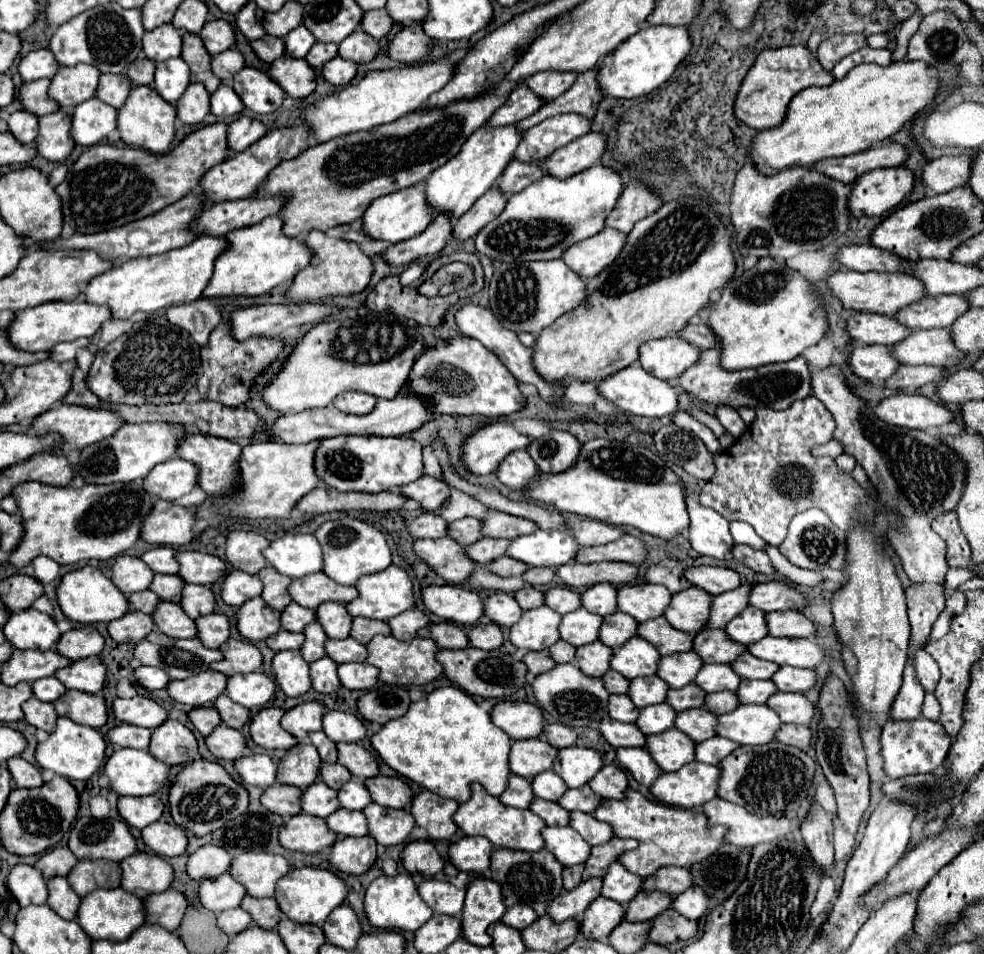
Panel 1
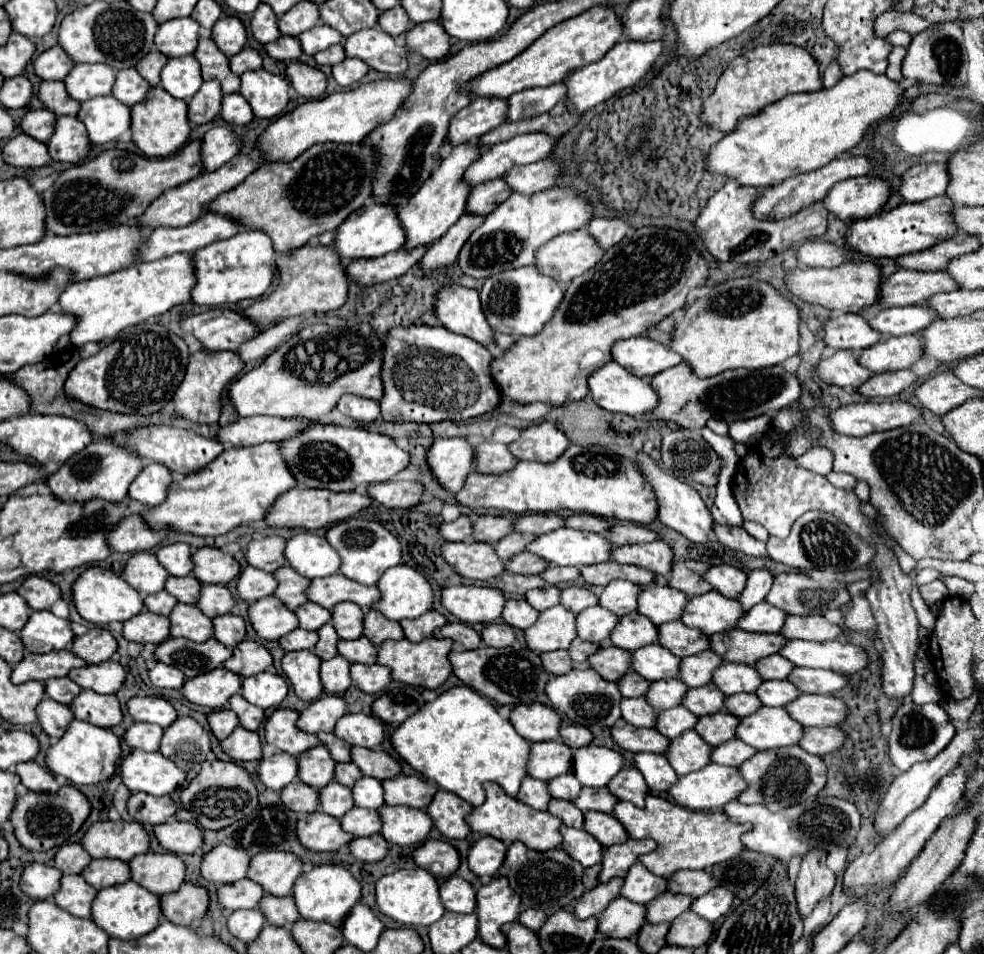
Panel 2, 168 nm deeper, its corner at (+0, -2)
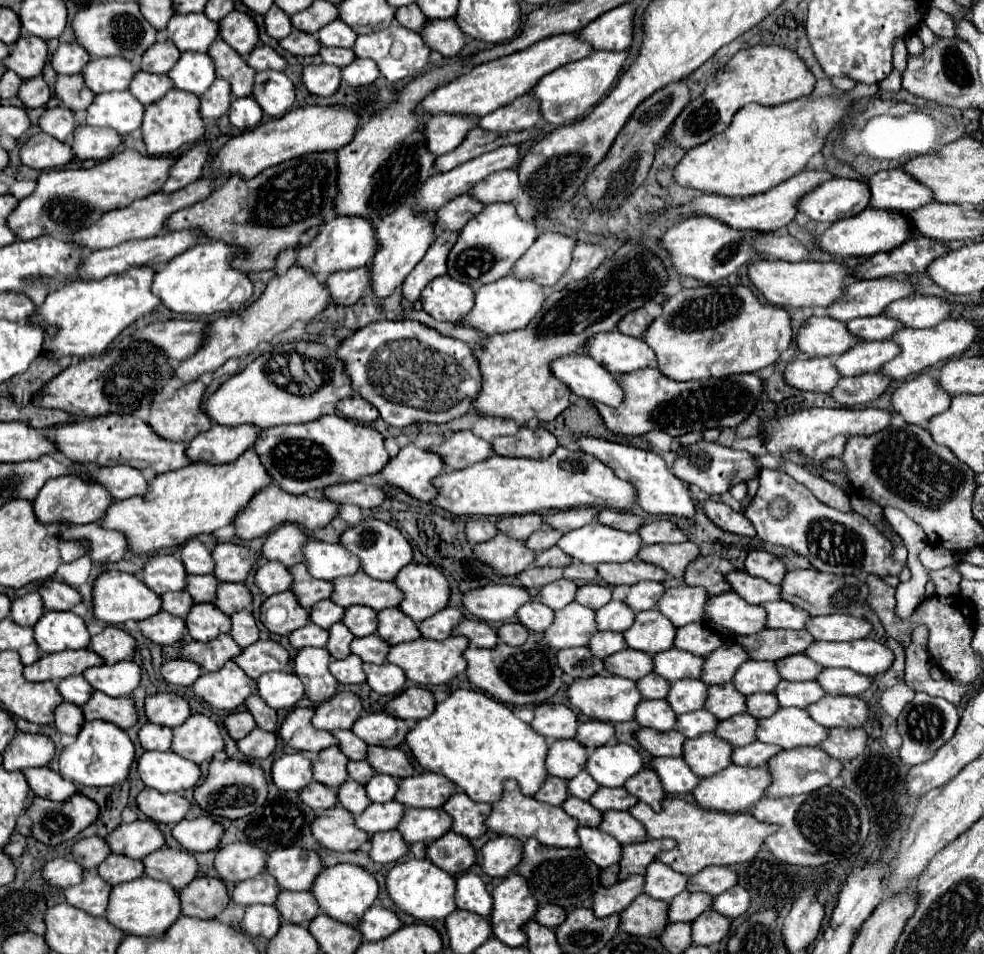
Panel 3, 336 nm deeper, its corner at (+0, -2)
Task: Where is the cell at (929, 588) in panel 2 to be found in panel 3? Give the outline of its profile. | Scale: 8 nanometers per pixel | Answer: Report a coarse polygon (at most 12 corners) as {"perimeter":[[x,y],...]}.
{"perimeter":[[952,564],[930,572],[940,596],[958,594],[962,576]]}

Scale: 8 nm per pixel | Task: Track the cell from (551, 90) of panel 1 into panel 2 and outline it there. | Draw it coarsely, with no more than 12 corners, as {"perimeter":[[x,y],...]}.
{"perimeter":[[566,84],[528,88],[508,98],[508,120],[552,110],[564,100]]}

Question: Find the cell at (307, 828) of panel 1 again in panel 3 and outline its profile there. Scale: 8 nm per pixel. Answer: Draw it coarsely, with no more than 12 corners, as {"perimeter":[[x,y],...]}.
{"perimeter":[[342,806],[320,812],[312,834],[338,852],[358,850],[370,834]]}

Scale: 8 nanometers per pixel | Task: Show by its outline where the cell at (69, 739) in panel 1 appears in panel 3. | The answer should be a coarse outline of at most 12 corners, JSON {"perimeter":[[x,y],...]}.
{"perimeter":[[86,722],[60,754],[82,786],[124,782],[136,758],[112,722]]}

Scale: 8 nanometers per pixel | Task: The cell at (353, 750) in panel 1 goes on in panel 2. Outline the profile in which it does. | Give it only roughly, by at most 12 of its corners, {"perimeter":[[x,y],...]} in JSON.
{"perimeter":[[352,748],[352,762],[376,780],[400,774],[386,752]]}

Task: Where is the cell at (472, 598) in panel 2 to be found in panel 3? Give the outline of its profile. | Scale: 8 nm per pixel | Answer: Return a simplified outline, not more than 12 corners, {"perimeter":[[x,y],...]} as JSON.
{"perimeter":[[488,584],[464,594],[466,610],[506,622],[532,598],[526,588]]}

